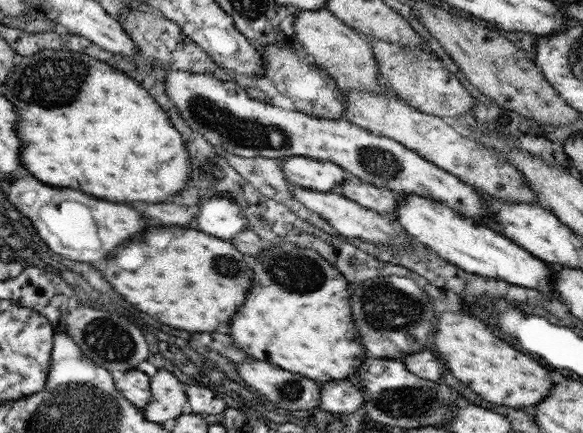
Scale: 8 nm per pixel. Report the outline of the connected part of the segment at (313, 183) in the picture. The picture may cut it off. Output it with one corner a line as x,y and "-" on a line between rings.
290,156
282,162
288,184
318,192
334,191
344,182
344,169
330,161
314,160
306,156

